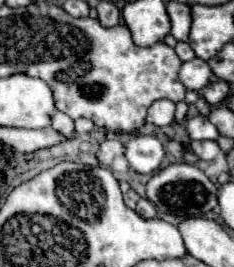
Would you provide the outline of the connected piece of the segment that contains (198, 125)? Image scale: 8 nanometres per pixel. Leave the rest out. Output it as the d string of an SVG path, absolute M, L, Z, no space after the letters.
M194 116L192 120L188 120L186 130L192 140L216 140L218 138L218 130L204 116Z

